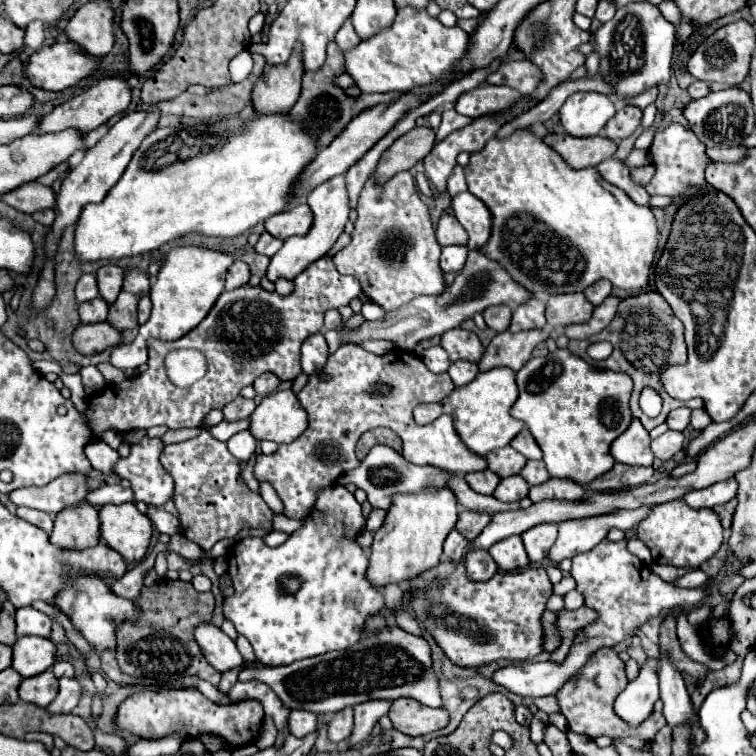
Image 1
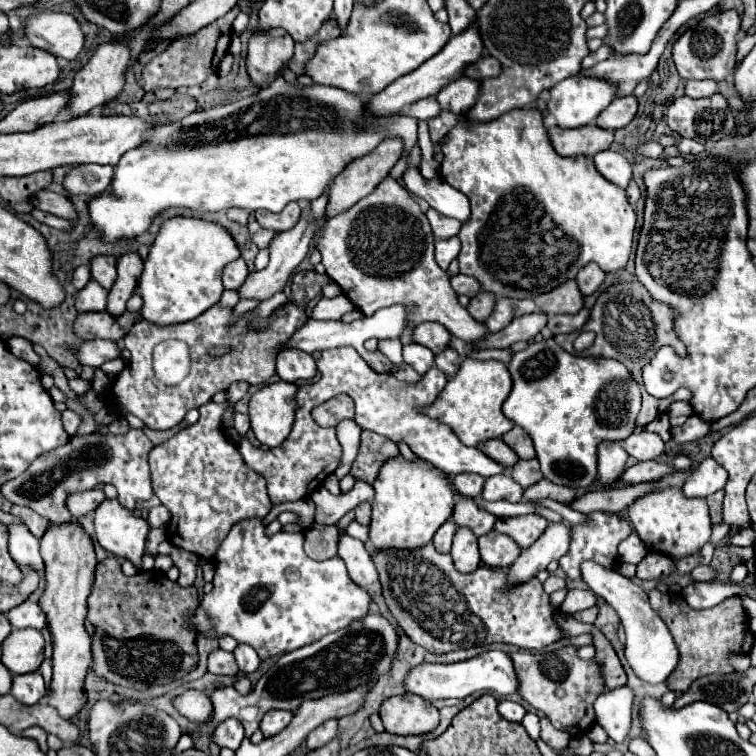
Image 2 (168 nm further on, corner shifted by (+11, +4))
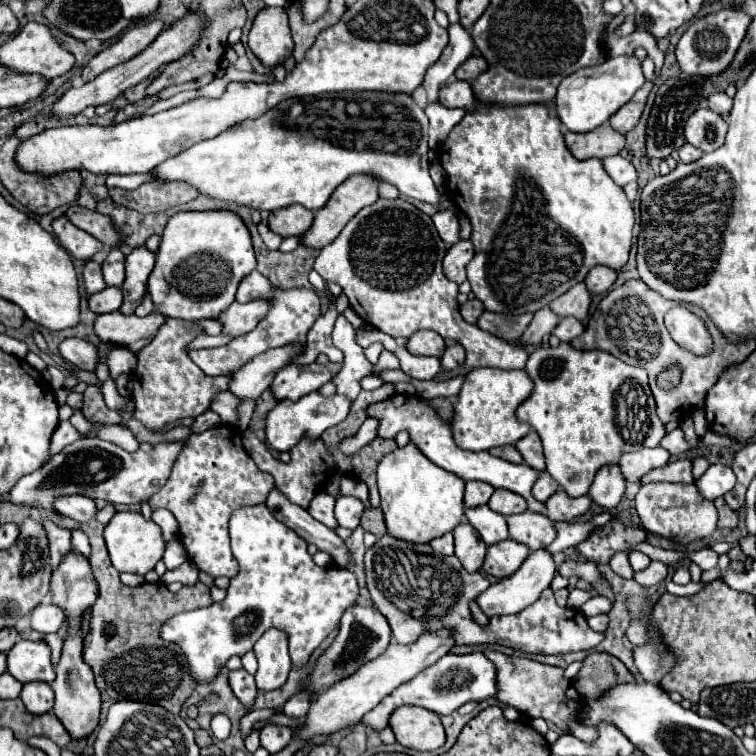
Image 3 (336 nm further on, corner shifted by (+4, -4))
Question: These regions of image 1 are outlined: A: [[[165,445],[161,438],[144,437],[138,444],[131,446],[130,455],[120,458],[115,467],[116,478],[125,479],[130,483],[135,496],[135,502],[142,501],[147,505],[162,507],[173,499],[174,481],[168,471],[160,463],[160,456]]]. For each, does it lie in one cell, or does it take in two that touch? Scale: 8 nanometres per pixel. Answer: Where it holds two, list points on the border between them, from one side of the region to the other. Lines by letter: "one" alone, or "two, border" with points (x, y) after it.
A: one

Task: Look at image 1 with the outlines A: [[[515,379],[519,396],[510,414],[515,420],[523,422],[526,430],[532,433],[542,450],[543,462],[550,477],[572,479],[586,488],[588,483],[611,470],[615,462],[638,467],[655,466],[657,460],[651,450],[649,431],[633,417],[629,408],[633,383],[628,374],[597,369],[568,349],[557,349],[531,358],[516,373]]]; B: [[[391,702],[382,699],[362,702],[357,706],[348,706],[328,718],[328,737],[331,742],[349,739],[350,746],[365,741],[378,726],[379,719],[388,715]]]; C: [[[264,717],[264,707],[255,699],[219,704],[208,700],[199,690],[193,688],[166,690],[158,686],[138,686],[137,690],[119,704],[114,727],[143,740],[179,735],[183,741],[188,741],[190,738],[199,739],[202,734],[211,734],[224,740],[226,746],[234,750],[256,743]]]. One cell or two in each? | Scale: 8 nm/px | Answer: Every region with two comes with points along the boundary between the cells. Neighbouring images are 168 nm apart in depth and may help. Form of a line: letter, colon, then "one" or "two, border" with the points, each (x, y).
A: two, border (633, 417), (627, 427), (609, 447), (609, 452), (615, 461)
B: two, border (353, 706), (353, 726), (349, 738)
C: one

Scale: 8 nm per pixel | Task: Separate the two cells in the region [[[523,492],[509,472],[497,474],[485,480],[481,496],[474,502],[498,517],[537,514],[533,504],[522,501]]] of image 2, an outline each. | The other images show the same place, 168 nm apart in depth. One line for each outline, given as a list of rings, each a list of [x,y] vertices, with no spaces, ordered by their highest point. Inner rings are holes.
[[[497,474],[485,480],[480,498],[487,502],[505,500],[512,503],[522,502],[524,488],[521,488],[511,474]]]
[[[480,497],[474,498],[474,502],[481,505],[484,510],[492,512],[494,516],[507,517],[513,515],[528,515],[537,514],[537,510],[533,504],[522,501],[519,503],[512,503],[505,500],[498,500],[498,502],[487,502]]]

